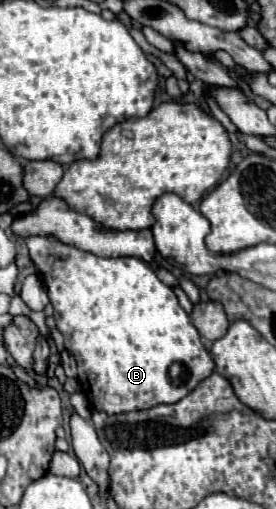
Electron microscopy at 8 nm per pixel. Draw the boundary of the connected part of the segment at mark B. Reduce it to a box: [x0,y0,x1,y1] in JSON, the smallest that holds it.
[25,236,215,414]

